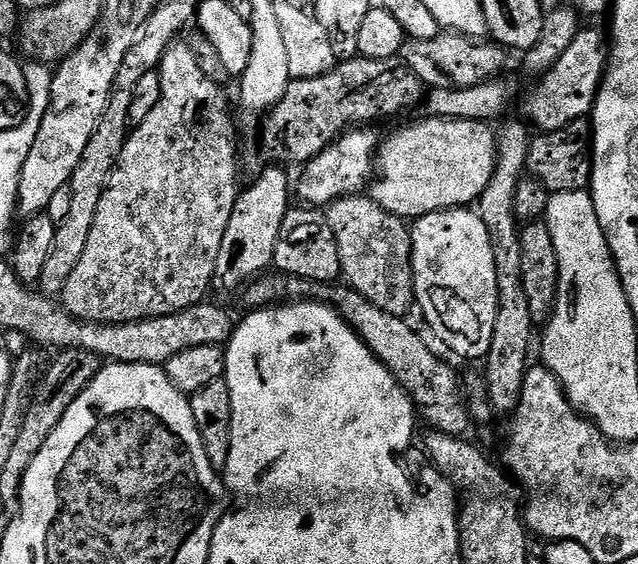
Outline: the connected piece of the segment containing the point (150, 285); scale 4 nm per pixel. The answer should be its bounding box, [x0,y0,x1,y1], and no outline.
[60,40,240,324]

